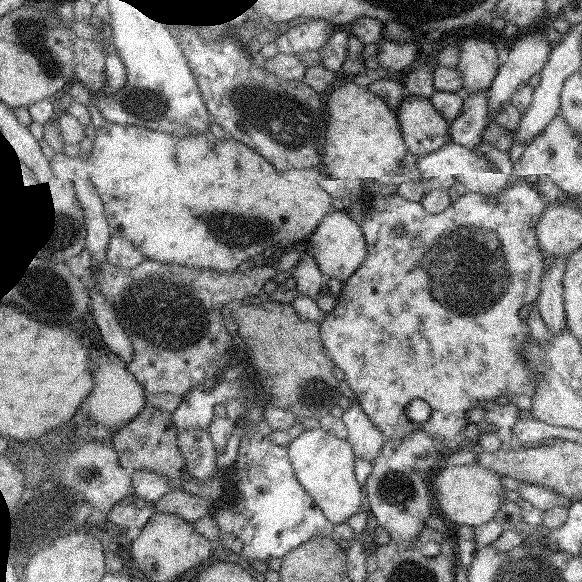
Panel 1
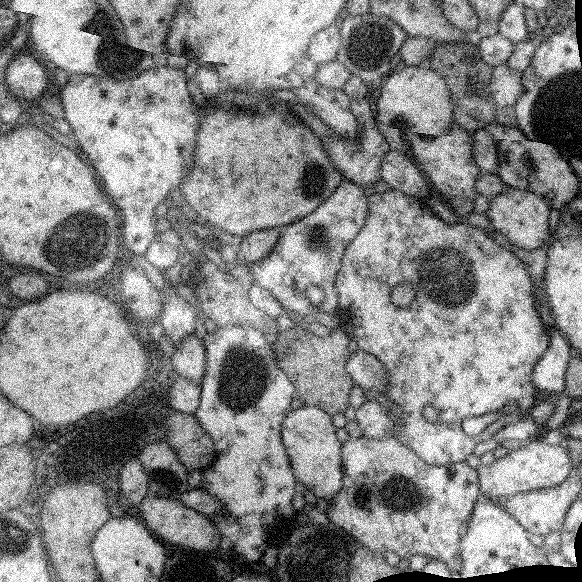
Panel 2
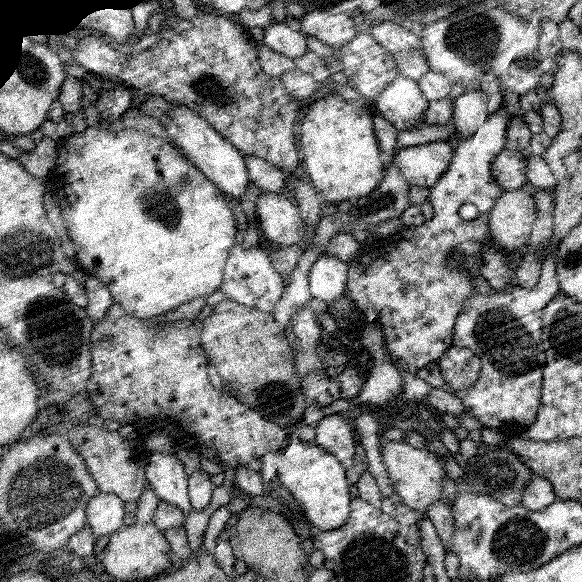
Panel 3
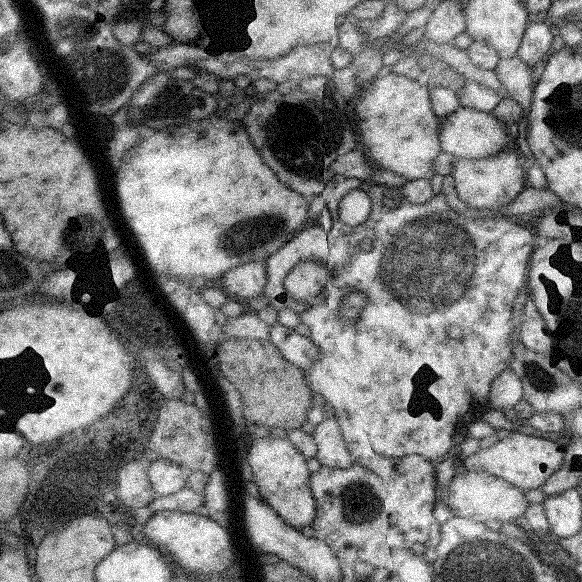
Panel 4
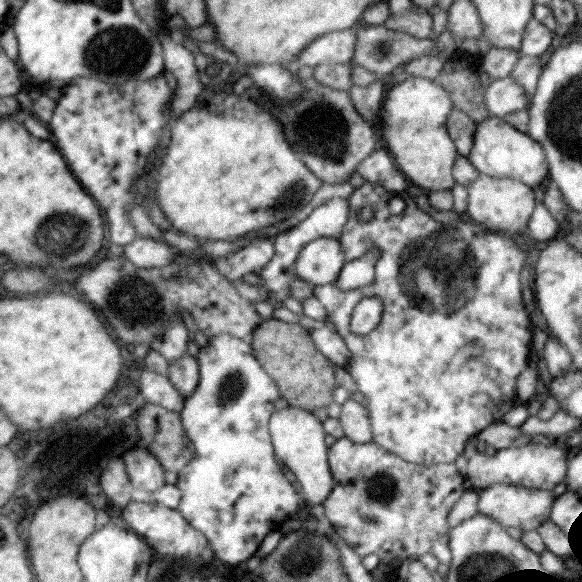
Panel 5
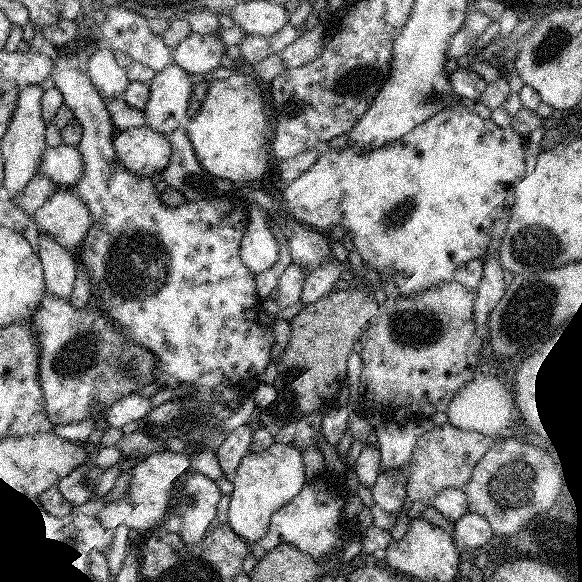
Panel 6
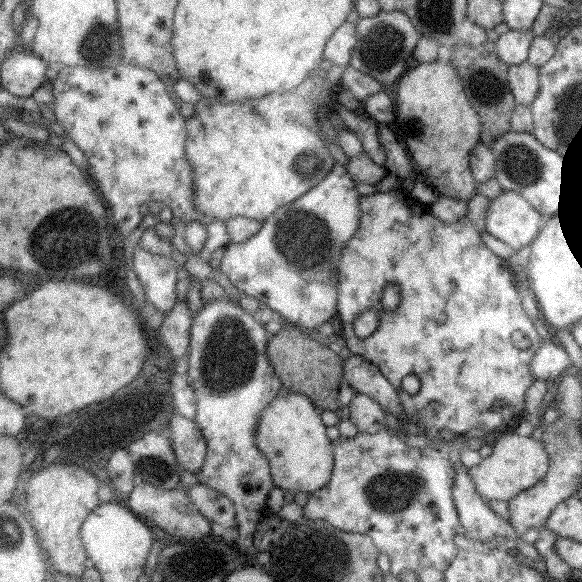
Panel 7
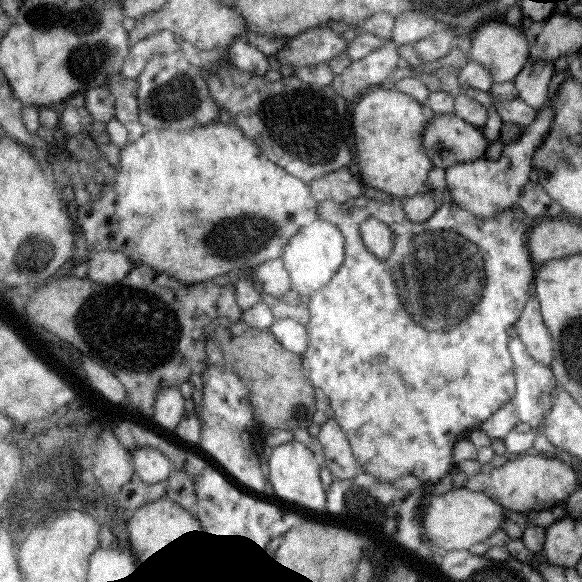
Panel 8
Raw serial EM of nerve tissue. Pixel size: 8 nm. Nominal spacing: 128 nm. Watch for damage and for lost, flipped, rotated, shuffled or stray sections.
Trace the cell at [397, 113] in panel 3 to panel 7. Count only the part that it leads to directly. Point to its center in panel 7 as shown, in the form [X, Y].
[551, 183]

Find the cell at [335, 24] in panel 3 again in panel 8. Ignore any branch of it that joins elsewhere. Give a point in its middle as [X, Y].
[315, 47]

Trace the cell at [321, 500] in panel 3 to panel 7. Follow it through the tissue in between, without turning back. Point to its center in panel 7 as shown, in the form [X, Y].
[291, 432]

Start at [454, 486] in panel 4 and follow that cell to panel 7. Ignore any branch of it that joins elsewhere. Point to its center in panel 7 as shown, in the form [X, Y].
[530, 509]

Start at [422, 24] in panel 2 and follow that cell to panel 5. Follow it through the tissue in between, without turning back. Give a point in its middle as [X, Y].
[406, 18]

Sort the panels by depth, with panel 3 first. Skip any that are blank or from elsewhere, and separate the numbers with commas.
3, 6, 1, 8, 4, 5, 2, 7

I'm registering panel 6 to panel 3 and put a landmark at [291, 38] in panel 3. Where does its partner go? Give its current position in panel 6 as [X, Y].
[295, 21]

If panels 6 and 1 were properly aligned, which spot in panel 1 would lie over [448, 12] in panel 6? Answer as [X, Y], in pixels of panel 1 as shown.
[127, 22]

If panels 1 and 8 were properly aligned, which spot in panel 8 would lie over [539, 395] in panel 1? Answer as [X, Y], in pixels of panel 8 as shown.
[515, 410]

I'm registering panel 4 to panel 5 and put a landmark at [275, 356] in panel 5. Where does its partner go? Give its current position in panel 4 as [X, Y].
[250, 377]

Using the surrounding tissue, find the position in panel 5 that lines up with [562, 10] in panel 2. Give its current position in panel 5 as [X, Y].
[575, 13]

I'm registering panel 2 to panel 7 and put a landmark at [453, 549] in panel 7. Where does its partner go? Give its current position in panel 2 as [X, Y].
[466, 552]

